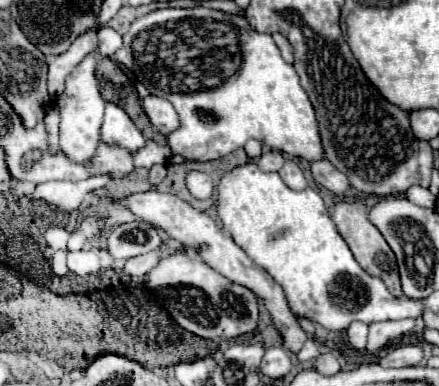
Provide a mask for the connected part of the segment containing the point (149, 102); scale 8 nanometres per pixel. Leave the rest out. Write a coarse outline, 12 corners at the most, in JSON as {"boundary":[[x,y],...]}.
{"boundary":[[149,95],[143,109],[163,135],[181,125],[167,99]]}

